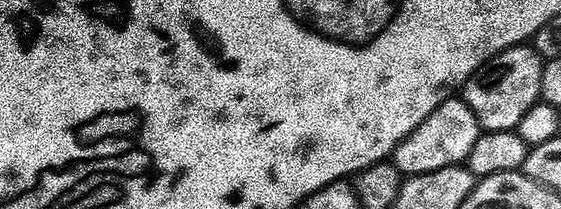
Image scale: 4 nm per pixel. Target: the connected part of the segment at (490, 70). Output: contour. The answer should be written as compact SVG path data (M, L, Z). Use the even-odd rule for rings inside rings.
M508 46L480 70L475 70L464 86L464 98L477 126L487 133L515 132L523 117L537 108L541 100L542 75L545 62L533 46Z

